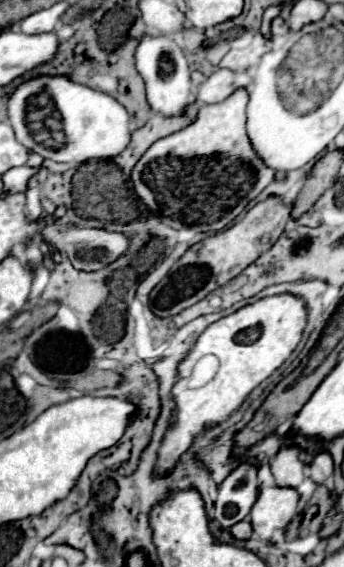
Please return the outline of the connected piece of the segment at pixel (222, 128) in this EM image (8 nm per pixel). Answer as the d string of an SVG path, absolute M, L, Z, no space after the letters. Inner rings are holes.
M238 89L222 103L204 105L198 111L198 117L192 125L188 125L186 129L172 133L164 139L158 139L138 159L138 163L132 169L130 181L132 181L134 191L140 197L140 201L164 225L174 227L174 229L190 227L198 233L222 231L244 211L244 207L256 195L260 195L260 191L264 187L270 185L270 181L274 179L274 171L262 163L262 159L252 149L252 143L246 135L246 103L248 103L246 89Z

